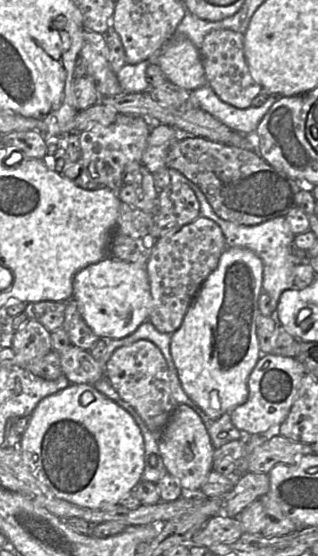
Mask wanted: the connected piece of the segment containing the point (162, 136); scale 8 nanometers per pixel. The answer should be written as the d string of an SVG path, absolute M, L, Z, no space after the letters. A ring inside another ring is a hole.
M159 124L151 128L141 162L152 174L158 172L166 167L166 158L170 146L175 141L185 137L195 136L166 124Z

